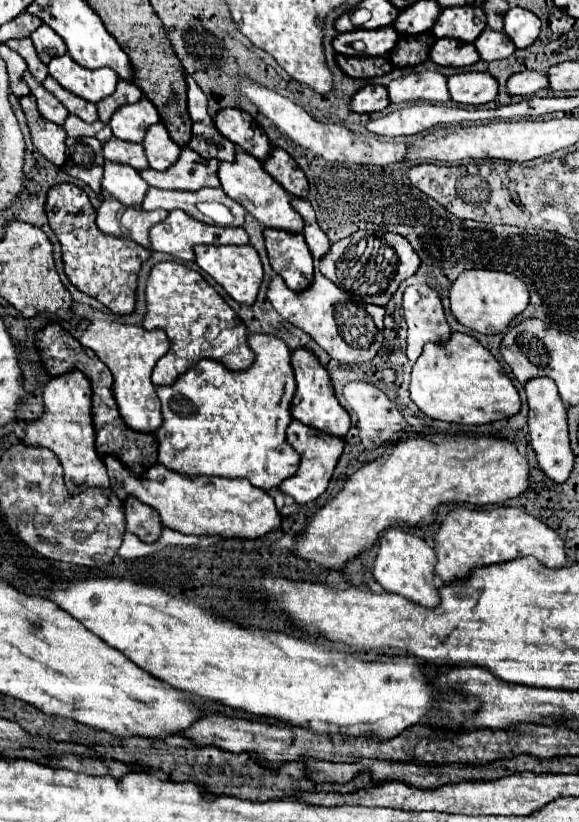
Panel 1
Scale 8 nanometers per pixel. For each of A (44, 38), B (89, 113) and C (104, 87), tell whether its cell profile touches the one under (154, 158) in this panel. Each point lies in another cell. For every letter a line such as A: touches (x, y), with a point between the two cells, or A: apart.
A: apart
B: apart
C: apart

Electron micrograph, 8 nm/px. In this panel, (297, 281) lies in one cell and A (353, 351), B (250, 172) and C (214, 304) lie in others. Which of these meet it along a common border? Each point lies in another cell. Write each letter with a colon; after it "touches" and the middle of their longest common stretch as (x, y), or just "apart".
A: touches (291, 288)
B: touches (284, 231)
C: apart

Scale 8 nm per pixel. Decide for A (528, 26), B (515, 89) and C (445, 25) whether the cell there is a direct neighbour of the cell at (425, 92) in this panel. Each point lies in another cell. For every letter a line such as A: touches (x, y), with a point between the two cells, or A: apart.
A: apart
B: apart
C: apart

